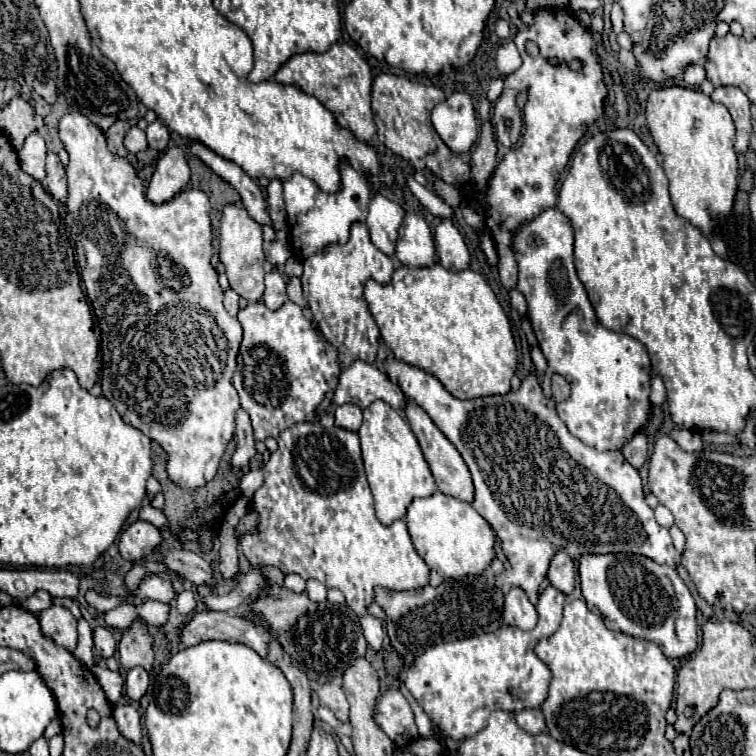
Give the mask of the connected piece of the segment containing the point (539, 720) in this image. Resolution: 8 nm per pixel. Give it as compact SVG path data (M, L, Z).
M523 709L523 711L515 713L515 719L517 719L519 727L523 731L527 731L529 735L539 735L545 731L545 717L543 717L541 709Z

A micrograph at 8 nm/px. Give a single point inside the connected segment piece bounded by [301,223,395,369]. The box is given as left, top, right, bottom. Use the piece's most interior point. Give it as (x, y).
(333, 283)

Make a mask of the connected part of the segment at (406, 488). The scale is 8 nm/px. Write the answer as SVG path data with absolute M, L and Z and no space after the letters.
M375 401L367 409L363 409L363 425L359 429L359 439L367 481L375 497L377 519L383 525L391 525L393 521L403 519L413 499L429 497L437 491L435 479L407 419L395 409L391 409L385 401Z

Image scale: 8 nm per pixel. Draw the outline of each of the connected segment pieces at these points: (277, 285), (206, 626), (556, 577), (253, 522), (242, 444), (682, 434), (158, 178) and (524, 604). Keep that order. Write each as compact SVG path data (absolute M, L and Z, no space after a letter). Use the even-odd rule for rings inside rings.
M271 271L265 275L265 295L263 295L263 301L265 305L275 311L279 309L285 301L287 301L287 293L285 293L285 277L279 273L279 271Z
M201 611L195 613L195 617L185 623L181 631L183 645L197 645L203 641L229 641L229 643L243 643L251 649L255 649L263 659L269 653L269 637L263 631L263 627L243 619L243 617L231 617L227 613L217 611Z
M559 551L549 565L547 577L555 589L569 595L575 589L575 561L565 551Z
M251 509L247 515L241 517L239 525L235 527L235 533L237 533L237 537L243 537L245 533L255 533L257 525L259 525L259 515Z
M239 409L237 413L235 439L237 439L237 449L231 457L231 469L245 469L257 451L255 451L255 437L253 437L251 421L243 409Z
M681 429L681 431L673 431L671 437L679 443L681 449L685 451L701 451L703 449L703 439L699 433L695 431L687 431L687 429Z
M181 147L167 149L157 165L155 173L147 185L147 199L161 205L171 201L179 191L183 191L189 183L189 165Z
M511 589L511 593L505 595L503 621L505 625L519 627L523 631L531 631L537 625L537 609L521 589Z

